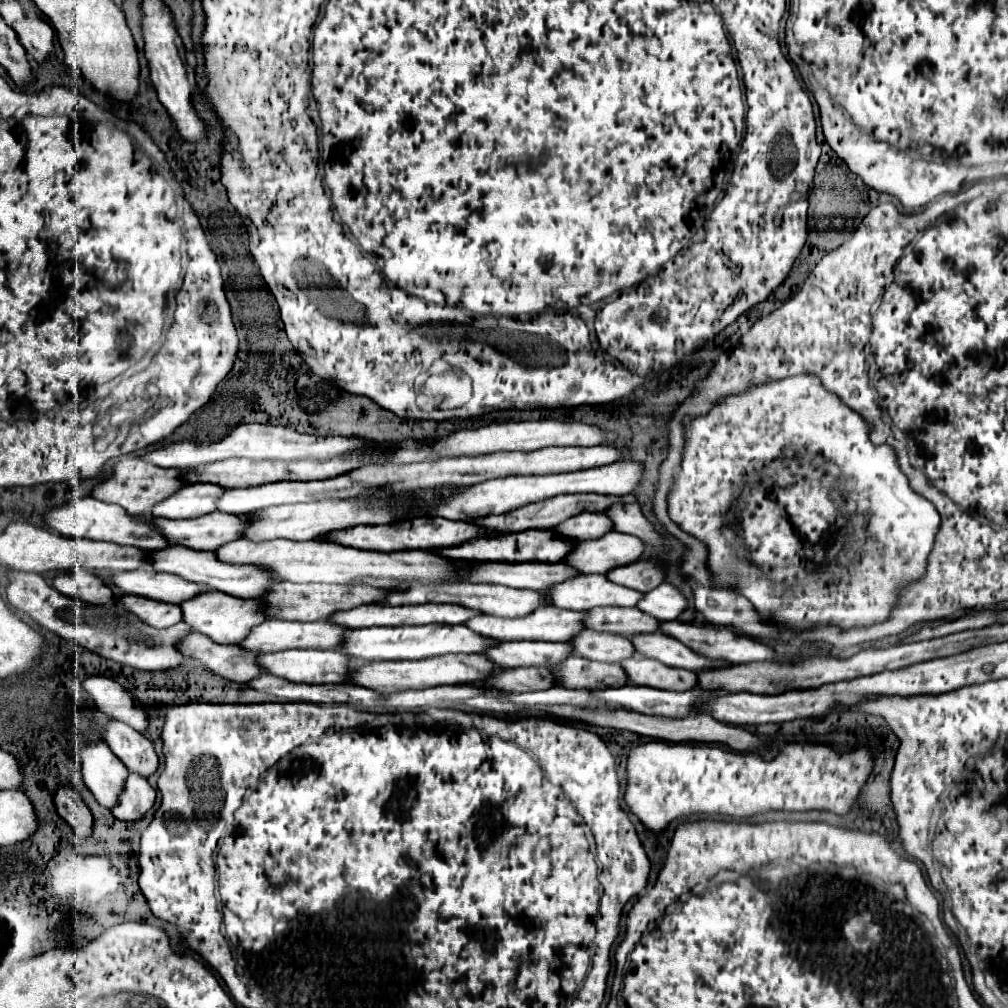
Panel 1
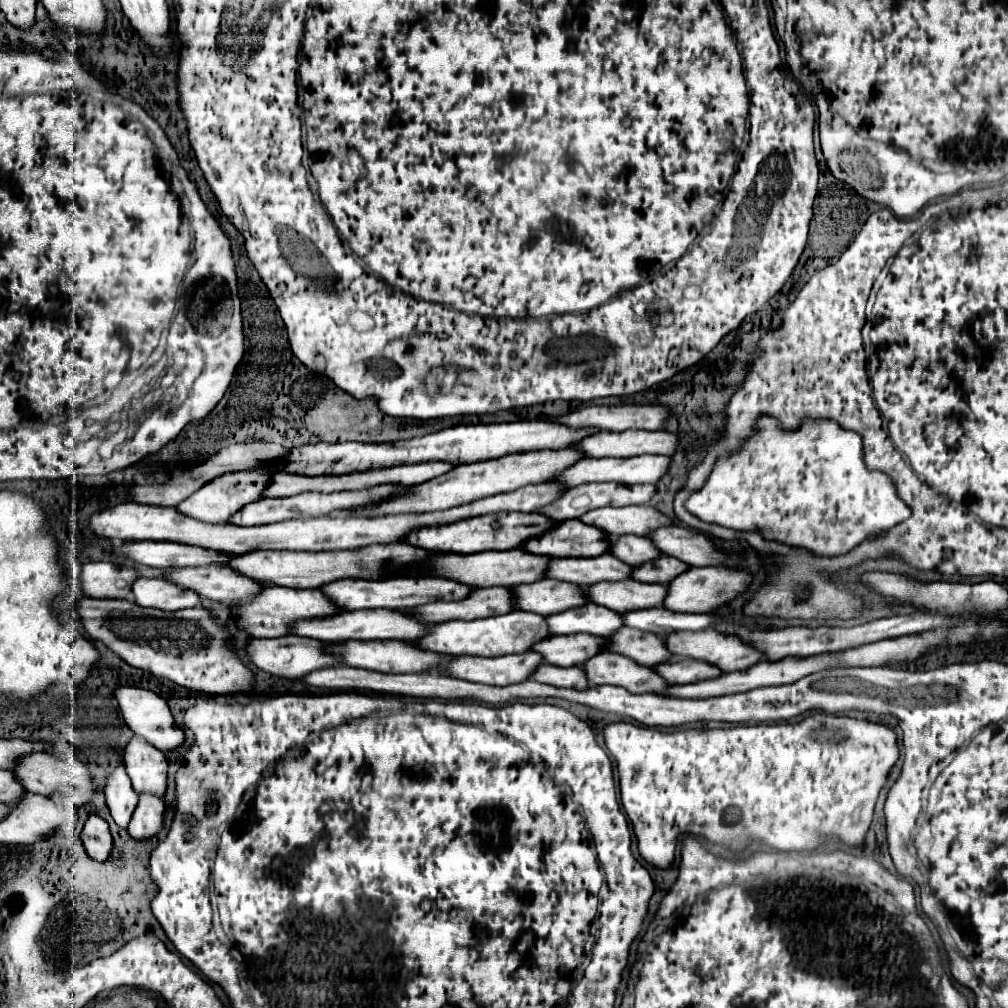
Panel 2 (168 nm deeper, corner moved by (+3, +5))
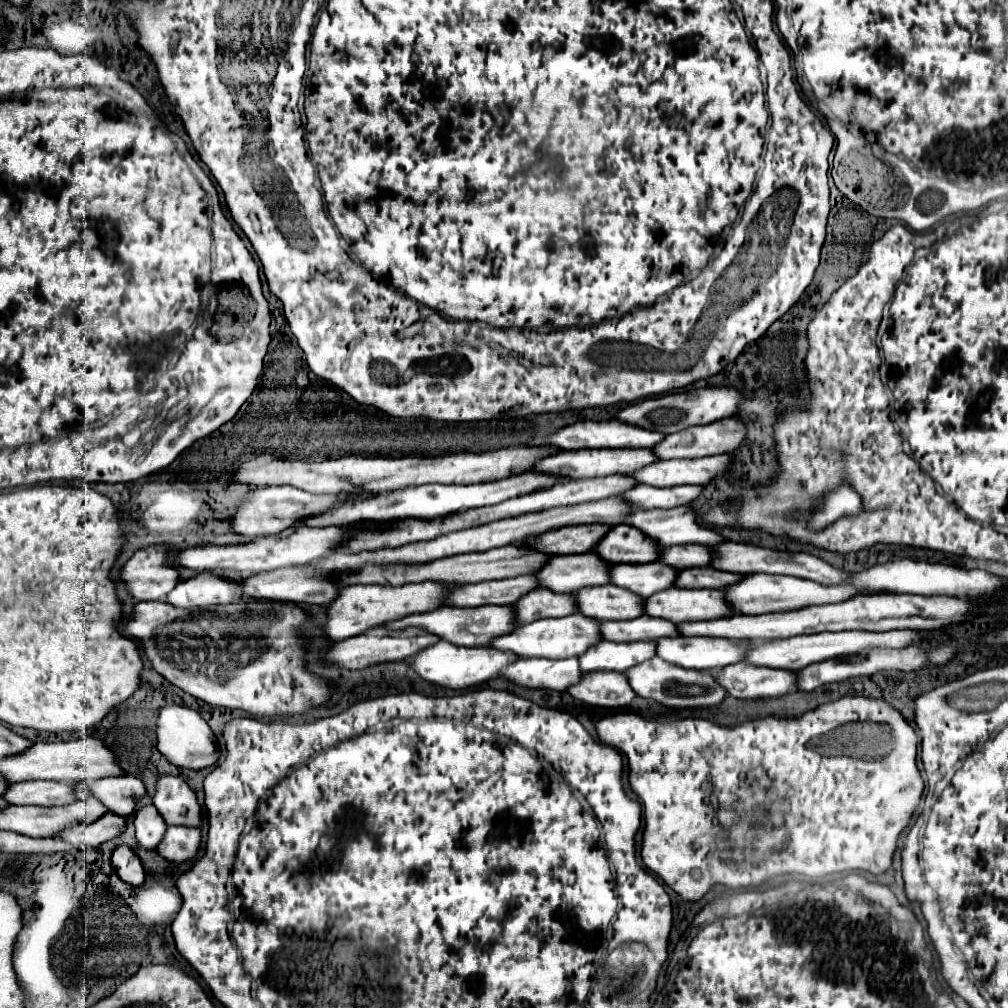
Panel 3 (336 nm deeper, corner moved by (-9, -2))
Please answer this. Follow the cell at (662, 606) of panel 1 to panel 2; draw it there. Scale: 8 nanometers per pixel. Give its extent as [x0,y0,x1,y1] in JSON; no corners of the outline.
[662,566,750,614]

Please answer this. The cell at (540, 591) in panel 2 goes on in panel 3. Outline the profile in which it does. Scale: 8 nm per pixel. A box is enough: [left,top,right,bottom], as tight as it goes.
[574,585,646,621]

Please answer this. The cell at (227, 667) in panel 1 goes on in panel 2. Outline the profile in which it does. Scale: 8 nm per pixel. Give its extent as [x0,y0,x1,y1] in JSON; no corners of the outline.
[246,636,330,678]

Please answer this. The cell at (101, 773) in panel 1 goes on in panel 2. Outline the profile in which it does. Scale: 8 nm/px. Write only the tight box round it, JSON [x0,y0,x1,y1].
[102,766,138,828]

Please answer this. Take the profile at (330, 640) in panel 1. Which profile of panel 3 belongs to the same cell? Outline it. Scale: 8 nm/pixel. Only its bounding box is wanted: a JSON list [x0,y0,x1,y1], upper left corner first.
[386,605,516,647]

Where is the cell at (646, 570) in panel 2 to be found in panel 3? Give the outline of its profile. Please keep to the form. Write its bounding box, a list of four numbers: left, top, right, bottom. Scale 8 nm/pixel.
[676,567,744,589]

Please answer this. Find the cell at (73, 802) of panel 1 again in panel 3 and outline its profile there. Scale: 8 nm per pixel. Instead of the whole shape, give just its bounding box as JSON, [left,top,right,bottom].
[112,847,146,887]

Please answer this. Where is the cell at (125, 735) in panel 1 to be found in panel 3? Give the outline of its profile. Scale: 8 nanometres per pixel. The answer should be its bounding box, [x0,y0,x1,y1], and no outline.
[154,775,202,827]

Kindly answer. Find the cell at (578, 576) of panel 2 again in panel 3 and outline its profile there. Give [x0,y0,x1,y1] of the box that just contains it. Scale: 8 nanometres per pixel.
[610,561,680,597]

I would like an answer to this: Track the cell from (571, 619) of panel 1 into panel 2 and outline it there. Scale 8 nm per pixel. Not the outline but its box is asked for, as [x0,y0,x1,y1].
[546,604,620,636]

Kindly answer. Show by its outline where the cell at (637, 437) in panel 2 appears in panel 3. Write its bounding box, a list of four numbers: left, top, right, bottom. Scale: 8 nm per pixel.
[652,417,746,459]

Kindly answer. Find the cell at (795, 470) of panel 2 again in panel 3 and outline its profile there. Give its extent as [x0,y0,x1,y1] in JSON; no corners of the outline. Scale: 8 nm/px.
[808,485,862,529]

